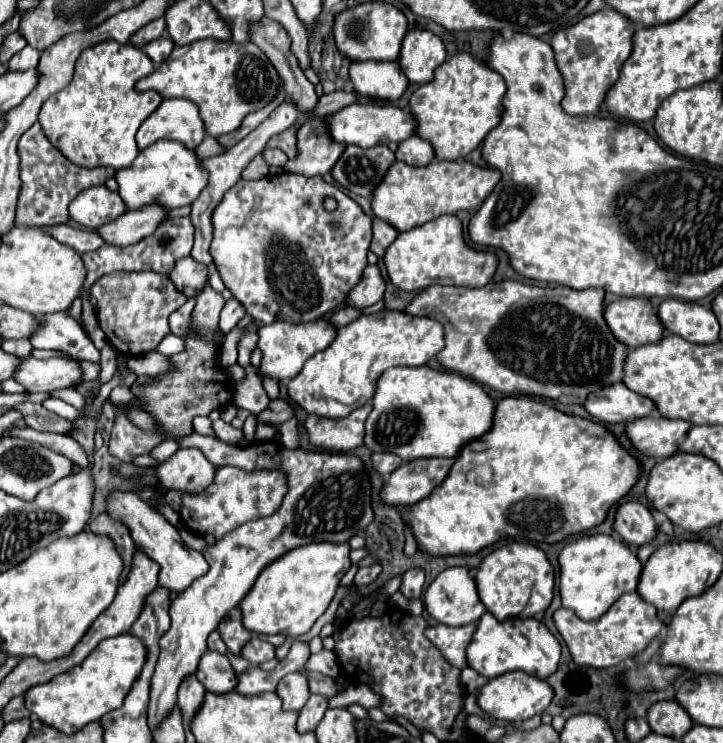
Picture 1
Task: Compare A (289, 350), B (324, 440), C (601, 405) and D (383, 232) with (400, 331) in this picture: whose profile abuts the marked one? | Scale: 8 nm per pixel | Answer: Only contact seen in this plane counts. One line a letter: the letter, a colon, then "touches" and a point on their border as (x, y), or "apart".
A: touches (316, 352)
B: touches (341, 417)
C: touches (438, 321)
D: apart

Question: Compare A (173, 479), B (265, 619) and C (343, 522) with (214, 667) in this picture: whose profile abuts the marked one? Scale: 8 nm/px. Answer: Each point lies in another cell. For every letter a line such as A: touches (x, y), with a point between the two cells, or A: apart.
A: apart
B: apart
C: touches (199, 661)

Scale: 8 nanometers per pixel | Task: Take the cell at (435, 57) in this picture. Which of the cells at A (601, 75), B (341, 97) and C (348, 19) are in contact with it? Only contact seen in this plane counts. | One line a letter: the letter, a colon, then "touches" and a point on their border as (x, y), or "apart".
A: apart
B: apart
C: touches (401, 46)

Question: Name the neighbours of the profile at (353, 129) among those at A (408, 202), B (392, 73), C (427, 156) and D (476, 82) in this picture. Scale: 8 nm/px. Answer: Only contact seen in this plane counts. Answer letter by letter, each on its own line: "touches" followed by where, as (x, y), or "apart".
A: apart
B: touches (383, 100)
C: touches (407, 138)
D: touches (415, 119)

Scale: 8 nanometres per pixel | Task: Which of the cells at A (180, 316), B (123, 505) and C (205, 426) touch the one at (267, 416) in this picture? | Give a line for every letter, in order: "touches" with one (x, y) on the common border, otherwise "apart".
A: apart
B: apart
C: apart

